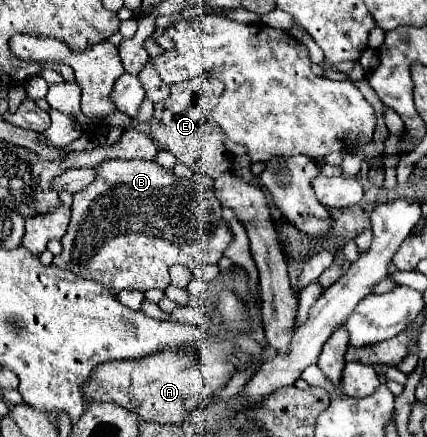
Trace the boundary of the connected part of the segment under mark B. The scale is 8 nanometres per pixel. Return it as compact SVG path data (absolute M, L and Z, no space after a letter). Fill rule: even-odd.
M105 160L95 168L99 176L83 192L73 194L73 216L67 234L61 238L63 252L53 258L61 270L71 270L81 278L93 280L117 296L121 290L149 290L169 286L169 268L183 264L197 268L215 264L231 242L231 232L221 218L221 202L213 190L195 190L191 180L177 178L171 170L161 168L151 160Z

